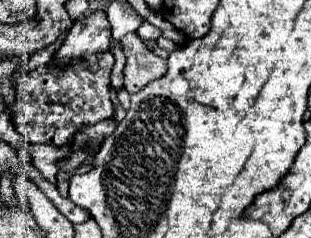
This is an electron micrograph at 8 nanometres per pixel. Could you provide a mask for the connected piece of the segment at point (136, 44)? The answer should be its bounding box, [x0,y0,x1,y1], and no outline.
[122,32,168,94]

